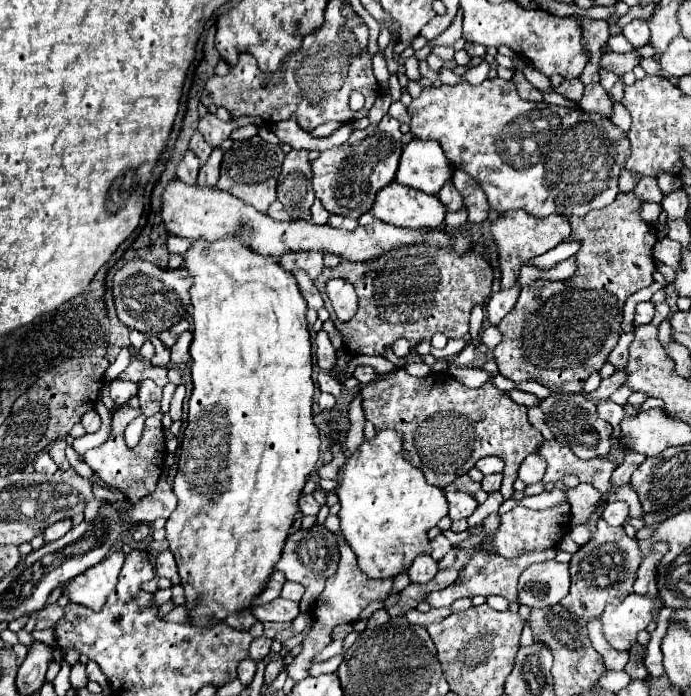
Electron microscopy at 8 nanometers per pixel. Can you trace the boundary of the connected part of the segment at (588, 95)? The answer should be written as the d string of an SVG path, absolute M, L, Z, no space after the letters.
M601 83L585 85L585 95L583 95L579 105L587 113L599 113L603 117L611 117L613 115L613 101L609 99L609 95L601 87Z

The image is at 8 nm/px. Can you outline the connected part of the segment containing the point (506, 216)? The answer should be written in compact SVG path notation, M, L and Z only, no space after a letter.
M523 209L519 211L507 211L503 213L493 225L491 225L493 239L499 247L499 263L501 263L501 289L509 289L517 283L519 271L523 265L527 265L531 259L547 253L555 245L567 241L571 237L571 225L569 219L563 215L549 215L545 219L533 217L525 213Z

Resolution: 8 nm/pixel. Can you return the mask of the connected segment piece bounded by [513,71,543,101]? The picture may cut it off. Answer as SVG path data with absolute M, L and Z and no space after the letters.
M515 71L513 83L517 85L517 93L519 93L523 99L527 99L527 101L543 101L543 93L541 93L539 89L535 89L535 87L525 79L523 73Z

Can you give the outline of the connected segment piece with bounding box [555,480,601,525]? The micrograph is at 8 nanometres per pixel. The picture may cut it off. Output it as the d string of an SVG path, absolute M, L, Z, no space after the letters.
M559 480L555 486L565 491L569 503L571 503L571 523L573 525L587 525L591 515L597 511L601 503L601 493L589 485L589 483L579 483L577 487L565 487L564 483Z

